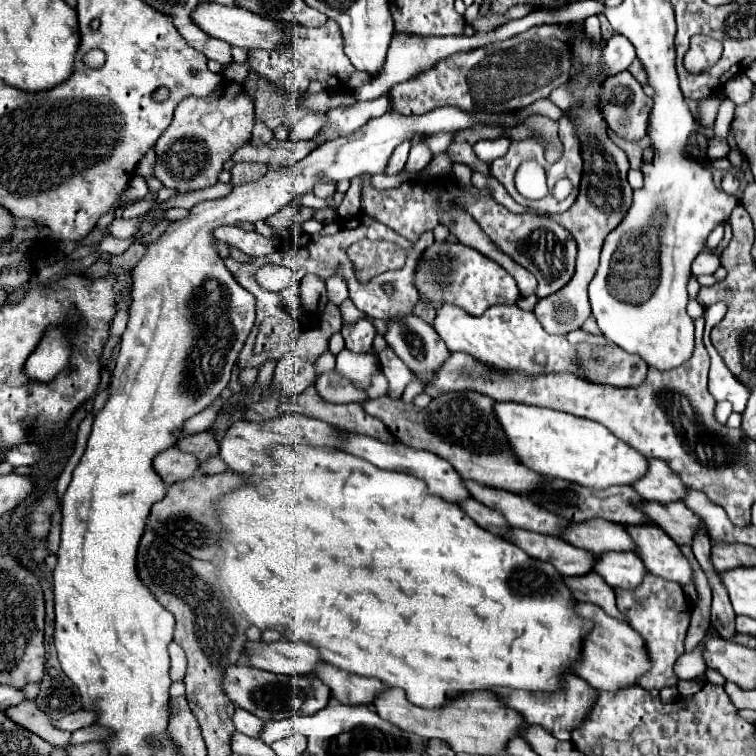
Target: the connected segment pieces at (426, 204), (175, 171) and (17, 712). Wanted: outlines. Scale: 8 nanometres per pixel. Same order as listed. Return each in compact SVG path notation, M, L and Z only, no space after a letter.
M363 175L363 189L361 189L361 209L379 223L391 227L397 231L401 237L407 241L415 243L421 233L433 231L437 225L441 225L441 213L449 209L461 209L469 213L477 225L483 229L483 233L505 253L509 255L515 263L531 271L539 285L537 285L537 297L549 297L551 293L557 293L563 289L575 273L575 259L577 259L577 243L571 237L567 229L561 229L559 223L547 217L531 215L531 213L511 213L503 205L499 205L493 197L489 195L479 195L471 193L469 189L461 187L453 177L441 177L437 185L431 187L429 181L409 181L403 183L397 189L375 189L371 185L371 175Z
M225 79L217 93L211 93L209 97L183 99L175 109L171 125L155 143L155 177L161 179L165 187L177 189L179 193L215 185L223 163L235 153L235 149L239 149L239 145L251 139L253 123L253 103L243 85L235 81Z
M21 701L19 705L13 705L11 709L5 709L3 713L7 717L11 717L13 723L23 725L27 731L39 735L41 739L49 741L51 745L63 745L63 747L69 745L71 733L55 729L51 725L51 719L43 711L39 711L33 701Z

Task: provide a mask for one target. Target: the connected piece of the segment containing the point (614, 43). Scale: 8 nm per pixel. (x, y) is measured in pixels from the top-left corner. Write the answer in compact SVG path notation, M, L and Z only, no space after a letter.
M613 35L603 49L603 63L609 71L609 75L615 75L619 71L625 71L635 61L635 49L631 41L623 35Z

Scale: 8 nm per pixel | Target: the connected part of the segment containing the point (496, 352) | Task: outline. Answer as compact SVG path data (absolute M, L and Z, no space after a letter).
M443 303L437 309L437 315L433 319L433 327L435 327L439 337L445 341L445 345L451 351L465 351L465 353L473 355L475 359L479 359L479 361L483 361L487 365L495 365L499 369L517 369L517 371L523 371L527 375L571 373L573 371L577 377L583 377L583 373L579 371L579 367L575 363L575 347L563 335L547 333L531 311L523 311L517 305L493 305L481 317L473 317L473 315L469 315L467 311L463 311L457 305Z

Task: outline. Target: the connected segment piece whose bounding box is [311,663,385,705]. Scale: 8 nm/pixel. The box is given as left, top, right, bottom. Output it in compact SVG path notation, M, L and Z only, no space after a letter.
M319 663L311 671L311 677L321 679L333 691L333 697L345 705L371 703L375 695L379 695L385 689L385 685L375 677L363 677L355 673L347 675L347 671L335 669L327 663Z

